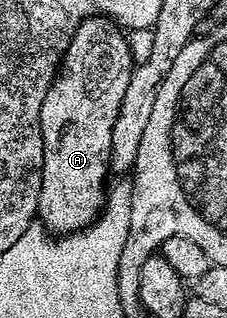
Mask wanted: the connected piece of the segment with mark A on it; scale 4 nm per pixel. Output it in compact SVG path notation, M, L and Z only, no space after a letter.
M94 16L83 20L61 61L61 68L53 78L47 96L43 96L43 108L39 112L39 124L43 136L43 172L41 191L37 205L37 218L53 236L76 234L97 221L107 205L105 177L110 177L111 144L115 122L123 104L127 86L131 84L135 57L129 47L126 31L112 18Z

